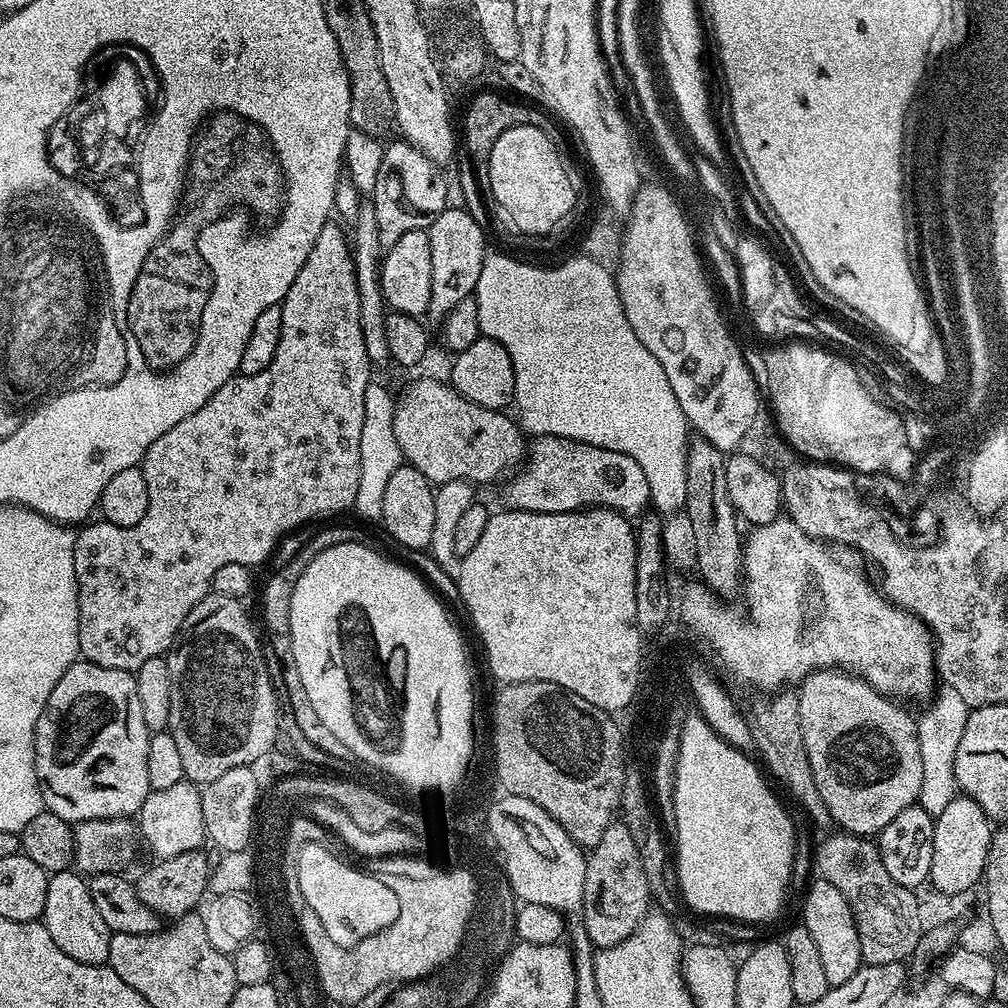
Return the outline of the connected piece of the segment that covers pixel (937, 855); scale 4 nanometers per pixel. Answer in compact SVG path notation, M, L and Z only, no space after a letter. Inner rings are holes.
M958 794L935 816L934 858L930 858L928 880L931 887L952 896L960 891L977 887L984 879L984 867L988 861L988 851L992 845L993 821L970 796Z

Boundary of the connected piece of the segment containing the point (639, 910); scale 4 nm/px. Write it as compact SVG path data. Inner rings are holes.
M614 820L606 828L598 846L591 849L587 862L580 916L595 947L609 948L634 932L648 914L652 902L640 851L624 821Z

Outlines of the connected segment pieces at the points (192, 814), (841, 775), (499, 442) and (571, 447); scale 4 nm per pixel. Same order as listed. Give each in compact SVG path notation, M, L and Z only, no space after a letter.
M183 779L166 790L151 790L138 813L138 832L148 843L153 857L169 860L178 854L194 852L205 847L206 833L202 822L201 789Z
M821 668L805 676L798 684L798 714L802 714L802 742L806 742L806 758L810 758L810 770L814 770L814 782L818 786L818 794L822 794L822 802L826 802L826 810L832 816L833 821L843 831L853 832L856 836L875 837L902 810L913 807L920 799L922 790L922 753L918 750L918 734L916 733L916 720L907 712L903 703L897 702L890 696L884 696L874 686L867 684L861 676L853 676L847 670L835 668Z
M420 380L417 384L410 385L401 396L399 393L394 414L394 434L398 437L401 457L419 470L432 485L467 480L473 486L480 486L498 479L507 468L515 469L525 459L525 433L519 423L513 417L511 420L508 414L504 410L483 408L462 398L462 394L458 394L451 383Z
M541 436L533 439L530 451L516 474L504 488L504 500L509 509L517 512L578 512L586 508L612 508L626 517L640 518L645 515L644 507L649 507L652 498L646 474L642 474L642 466L638 466L634 458L618 454L618 450L606 450L602 446L590 446L570 438Z

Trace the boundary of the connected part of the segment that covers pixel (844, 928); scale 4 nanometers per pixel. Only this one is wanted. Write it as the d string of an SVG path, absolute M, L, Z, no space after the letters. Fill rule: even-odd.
M813 879L808 886L808 893L804 896L802 926L810 930L810 938L814 938L814 943L818 945L826 973L826 982L830 986L841 984L851 978L862 966L858 930L854 922L854 914L850 910L850 902L846 902L838 886L830 886L830 882L825 880Z

